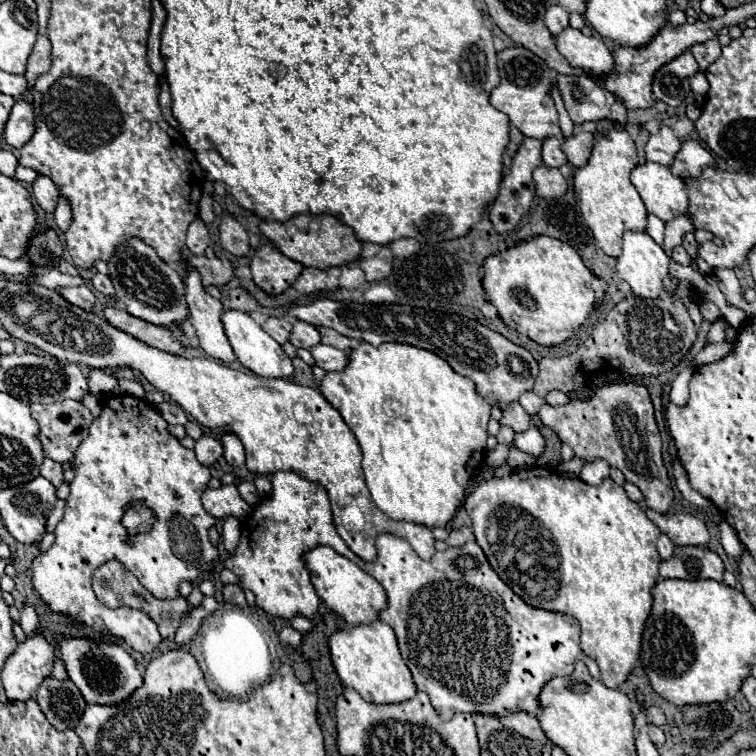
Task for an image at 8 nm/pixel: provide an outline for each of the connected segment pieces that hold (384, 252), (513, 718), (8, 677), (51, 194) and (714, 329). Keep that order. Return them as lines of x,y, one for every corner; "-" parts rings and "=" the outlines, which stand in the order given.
383,246
377,256
361,258
359,260
359,268
365,272
365,280
367,282
379,282
379,280
387,278
391,274
391,270
393,270
391,250
387,246
=
517,712
517,714
511,714
511,716
505,716
501,718
501,722
507,726
507,728
513,728
517,730
521,736
525,738
531,738
531,740
539,740
541,744
549,744
549,738
545,736
537,716
533,714
527,714
527,712
=
39,632
33,638
27,638
17,650
7,658
1,680
7,698
29,700
35,698
35,692
43,678
51,674
55,660
55,648
=
43,174
37,176
37,180
33,182
33,196
45,212
55,212
55,208
57,208
57,186
49,176
43,176
=
713,324
709,330
709,342
723,342
727,336
729,324

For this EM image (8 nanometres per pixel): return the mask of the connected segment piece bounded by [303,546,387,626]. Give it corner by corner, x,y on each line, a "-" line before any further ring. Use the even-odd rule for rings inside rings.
315,546
315,548
307,550
303,554
303,562
311,574
311,584
317,592
317,596
329,608
333,608
339,616
343,616
349,624
355,624
355,626
369,624
375,618
379,618
381,608
385,608
385,604
387,604
385,590
381,588
381,584
373,576
363,572
357,564
353,564
345,556
337,554
329,546

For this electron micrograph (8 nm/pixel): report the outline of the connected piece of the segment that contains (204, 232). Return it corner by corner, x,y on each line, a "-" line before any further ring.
199,218
189,226
185,246
187,246
187,250
189,250
191,254
195,254
195,256
201,256
201,254
205,252
205,248
209,246
209,231

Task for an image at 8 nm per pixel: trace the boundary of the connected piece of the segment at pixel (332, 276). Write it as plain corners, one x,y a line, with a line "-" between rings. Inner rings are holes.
303,268
299,278
295,280
293,288
299,294
311,294
311,292
321,292
321,290
333,290
339,286
339,276
341,268

